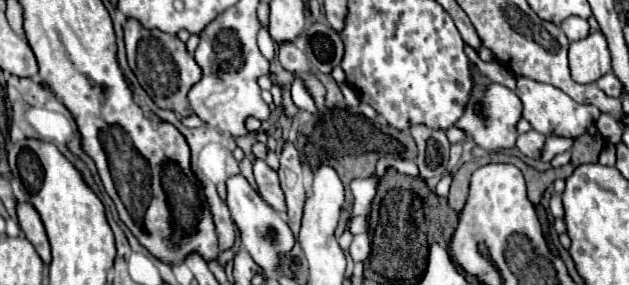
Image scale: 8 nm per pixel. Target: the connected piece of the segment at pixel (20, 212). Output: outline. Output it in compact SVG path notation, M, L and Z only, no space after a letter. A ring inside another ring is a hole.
M19 203L17 205L17 217L19 217L21 231L31 241L31 245L35 247L35 251L39 253L39 257L43 259L43 263L47 267L49 261L51 261L51 247L49 247L49 241L47 241L45 229L43 229L43 221L41 221L39 213L31 205Z

